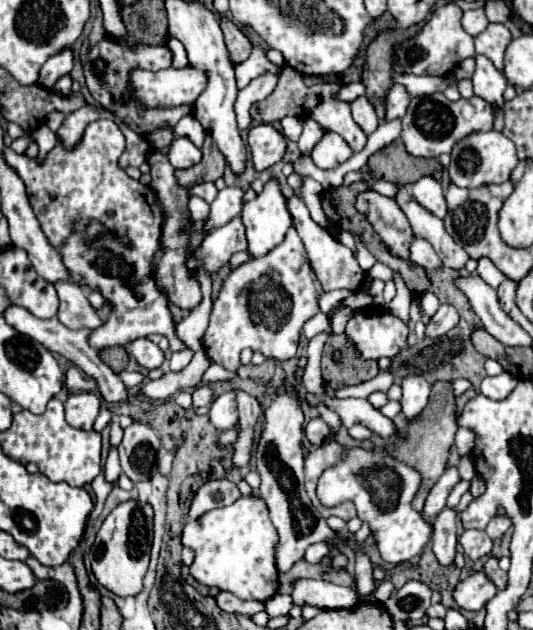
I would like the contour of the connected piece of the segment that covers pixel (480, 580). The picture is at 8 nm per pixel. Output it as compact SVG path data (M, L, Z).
M483 571L473 573L465 581L459 581L453 589L453 601L459 609L465 611L479 611L485 607L489 599L493 599L497 593L495 585L485 577Z

